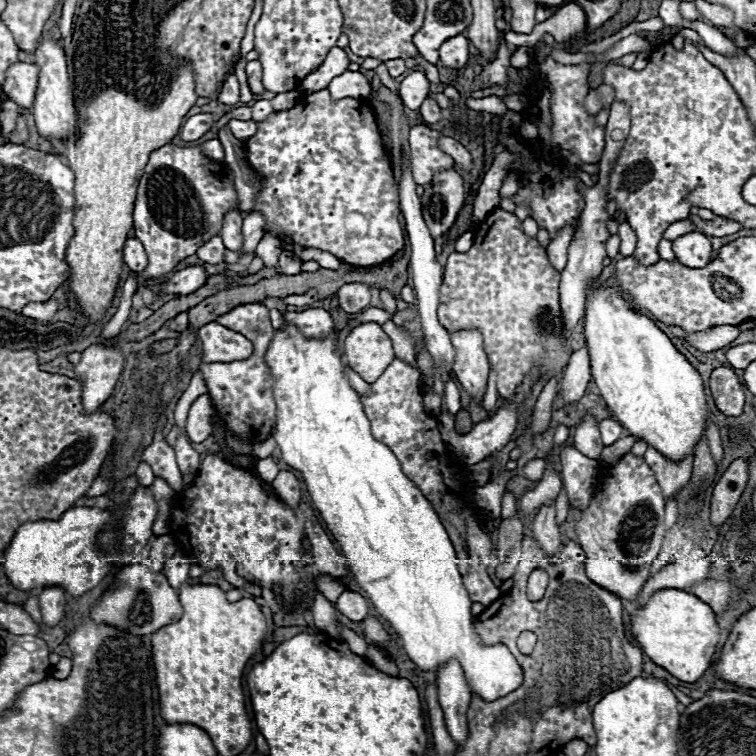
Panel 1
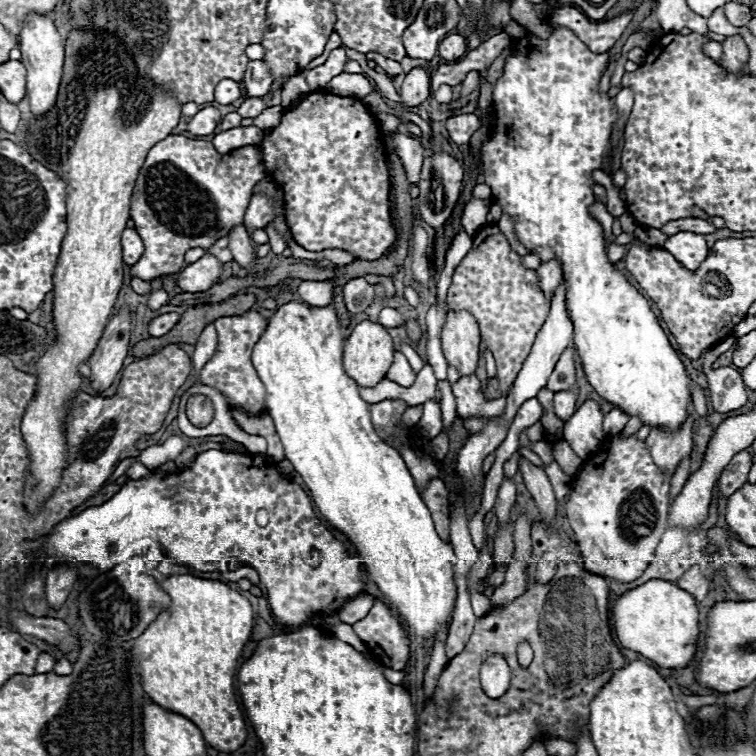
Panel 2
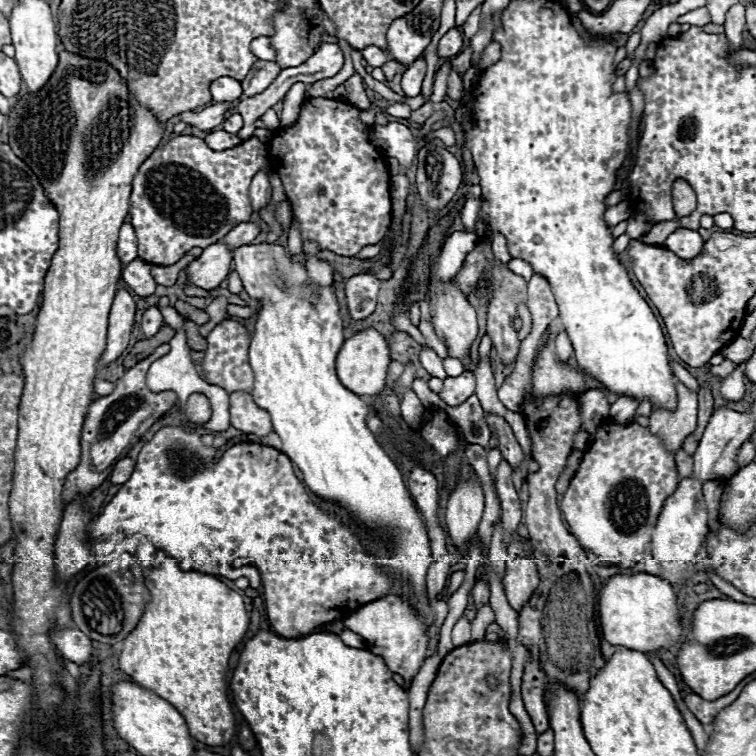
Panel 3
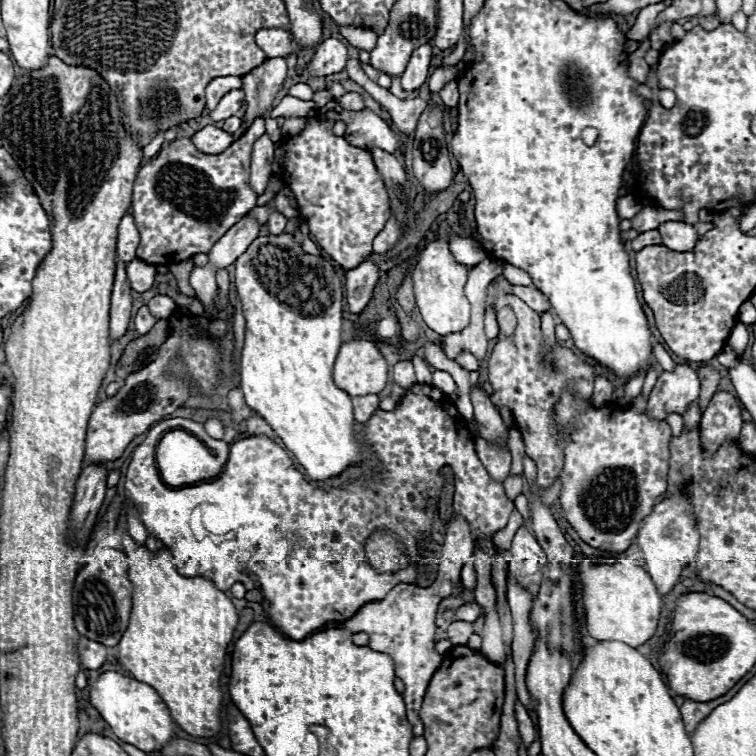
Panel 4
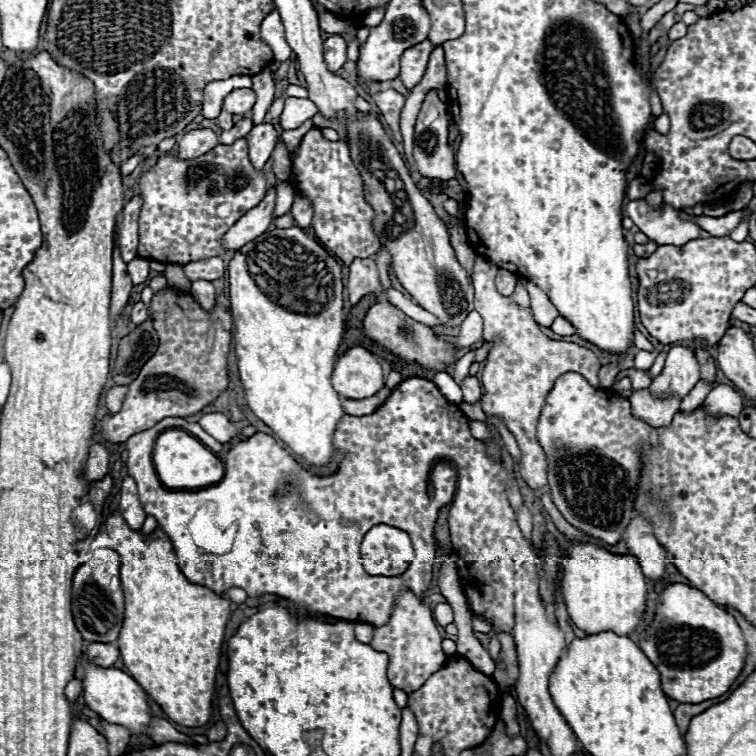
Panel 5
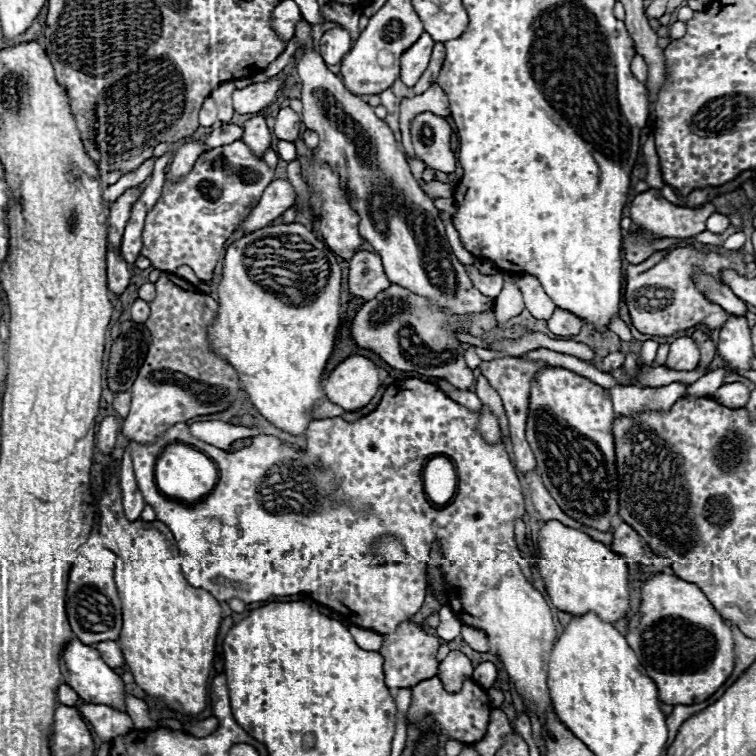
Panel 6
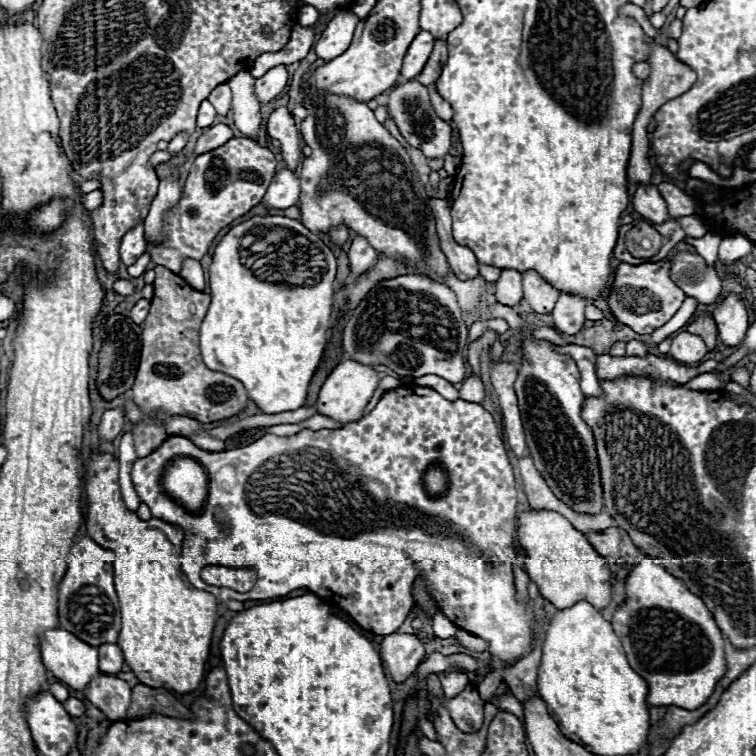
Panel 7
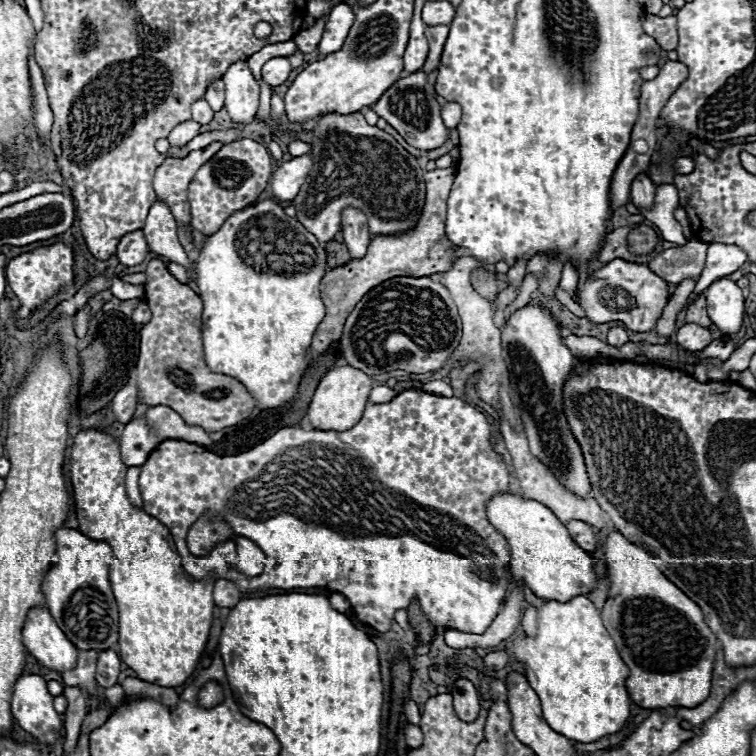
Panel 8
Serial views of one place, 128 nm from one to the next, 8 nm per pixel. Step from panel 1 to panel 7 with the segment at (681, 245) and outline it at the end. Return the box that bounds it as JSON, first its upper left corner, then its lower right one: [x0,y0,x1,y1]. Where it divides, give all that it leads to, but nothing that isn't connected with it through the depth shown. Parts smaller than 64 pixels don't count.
[632,184,708,238]

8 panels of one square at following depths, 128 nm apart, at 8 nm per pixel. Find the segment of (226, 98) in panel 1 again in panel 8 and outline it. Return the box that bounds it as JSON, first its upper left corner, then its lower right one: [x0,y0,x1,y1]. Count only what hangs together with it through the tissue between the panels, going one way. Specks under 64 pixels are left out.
[190,98,212,124]

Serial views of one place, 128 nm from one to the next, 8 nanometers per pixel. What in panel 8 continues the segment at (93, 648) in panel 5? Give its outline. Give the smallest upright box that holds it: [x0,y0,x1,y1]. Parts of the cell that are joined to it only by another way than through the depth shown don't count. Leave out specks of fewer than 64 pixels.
[96,650,120,688]

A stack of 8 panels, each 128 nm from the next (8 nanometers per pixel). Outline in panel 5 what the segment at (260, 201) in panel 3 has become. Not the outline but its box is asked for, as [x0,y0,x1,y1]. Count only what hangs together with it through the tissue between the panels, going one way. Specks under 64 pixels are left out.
[248,124,278,170]

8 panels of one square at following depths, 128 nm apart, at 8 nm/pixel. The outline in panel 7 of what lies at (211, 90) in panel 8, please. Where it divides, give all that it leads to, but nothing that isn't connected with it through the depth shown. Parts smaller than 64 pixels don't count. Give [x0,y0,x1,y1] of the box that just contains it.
[208,84,232,116]

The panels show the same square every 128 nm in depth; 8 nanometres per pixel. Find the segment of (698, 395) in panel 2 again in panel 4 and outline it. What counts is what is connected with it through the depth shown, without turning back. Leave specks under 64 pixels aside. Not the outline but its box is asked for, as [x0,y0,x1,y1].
[652,342,674,370]

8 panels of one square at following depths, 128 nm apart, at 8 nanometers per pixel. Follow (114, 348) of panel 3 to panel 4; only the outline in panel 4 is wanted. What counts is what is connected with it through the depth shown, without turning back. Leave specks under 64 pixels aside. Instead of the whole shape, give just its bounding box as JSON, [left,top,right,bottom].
[110,260,132,340]

